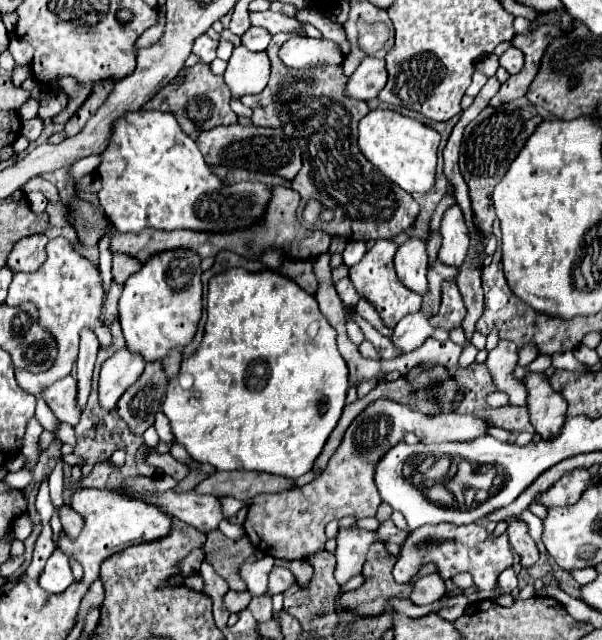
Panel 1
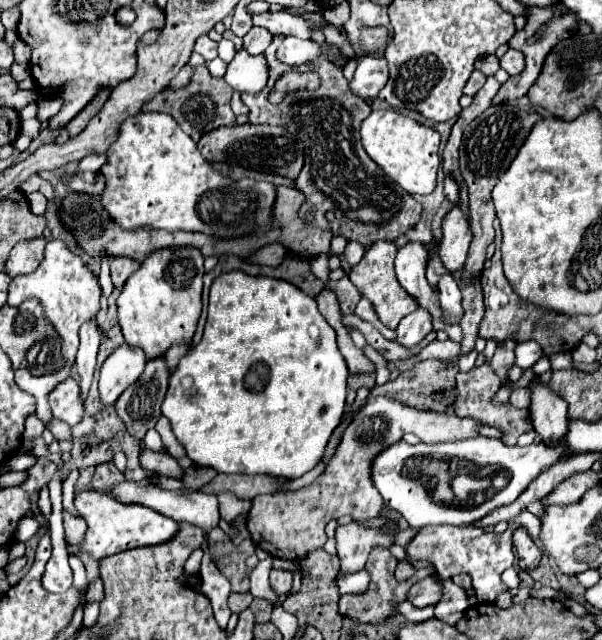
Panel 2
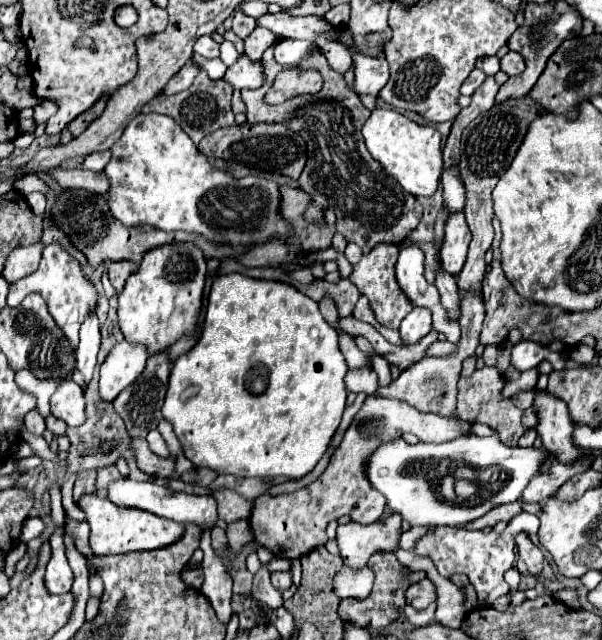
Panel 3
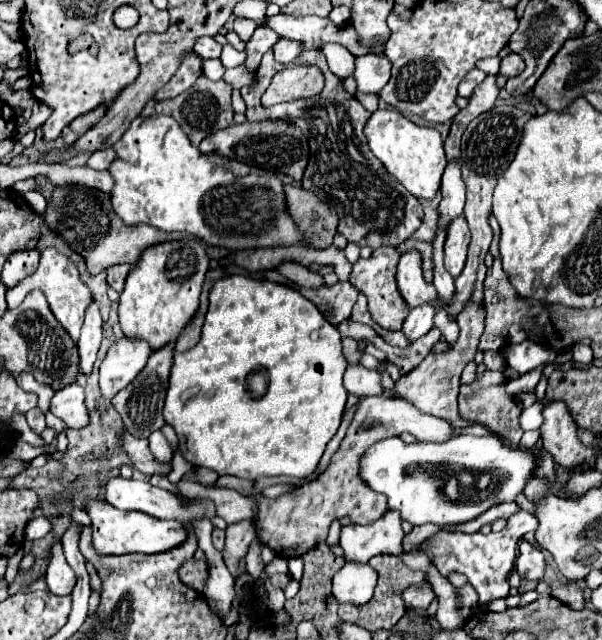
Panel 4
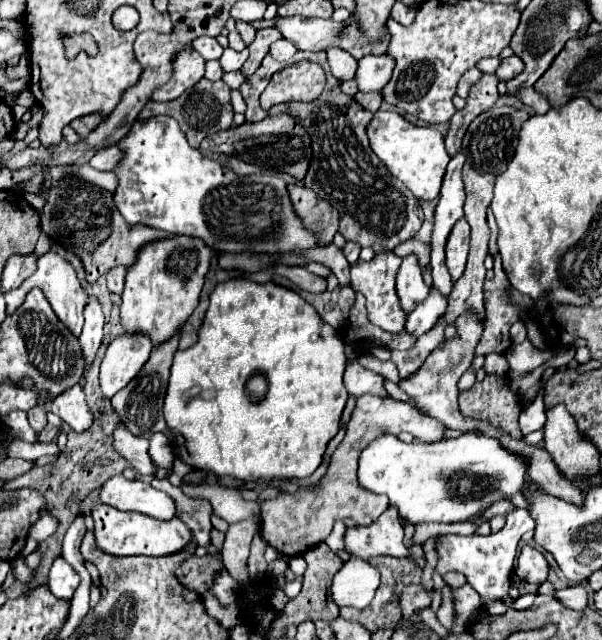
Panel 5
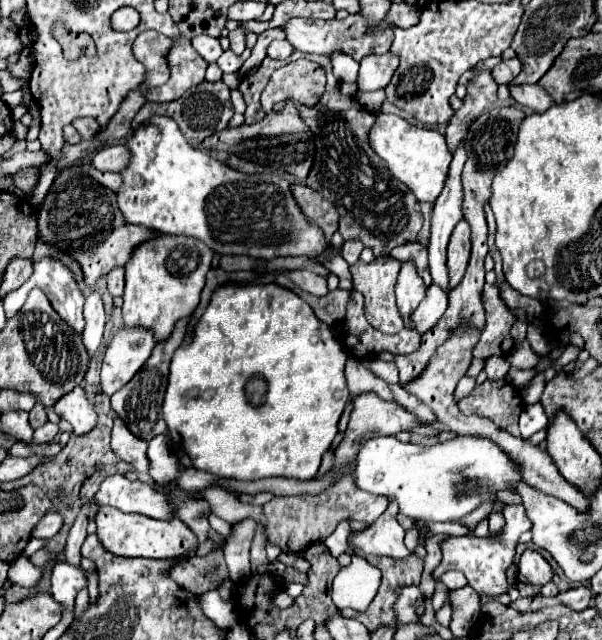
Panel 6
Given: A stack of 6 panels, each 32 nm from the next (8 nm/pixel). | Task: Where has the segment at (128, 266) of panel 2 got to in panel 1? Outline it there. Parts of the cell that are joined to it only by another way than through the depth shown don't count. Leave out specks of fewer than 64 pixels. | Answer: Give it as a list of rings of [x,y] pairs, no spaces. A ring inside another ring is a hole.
[[[114,254],[114,260],[112,260],[112,274],[114,274],[114,280],[116,282],[126,282],[128,276],[132,276],[134,272],[138,272],[142,268],[142,262],[136,260],[134,256],[124,256],[124,254]]]

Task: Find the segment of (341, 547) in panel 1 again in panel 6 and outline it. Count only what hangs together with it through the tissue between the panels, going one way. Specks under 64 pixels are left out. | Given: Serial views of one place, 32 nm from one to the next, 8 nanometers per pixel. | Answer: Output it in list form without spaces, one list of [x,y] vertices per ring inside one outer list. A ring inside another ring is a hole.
[[[390,502],[386,512],[368,528],[352,530],[348,536],[348,546],[360,550],[362,554],[406,558],[410,550],[404,546],[404,528],[396,520],[398,504]]]

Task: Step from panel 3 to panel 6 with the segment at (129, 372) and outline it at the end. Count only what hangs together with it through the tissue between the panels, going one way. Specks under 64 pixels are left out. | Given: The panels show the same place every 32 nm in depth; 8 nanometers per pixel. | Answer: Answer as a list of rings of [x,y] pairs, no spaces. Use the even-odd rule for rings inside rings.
[[[144,328],[120,330],[112,338],[102,362],[102,392],[106,396],[112,396],[120,388],[124,388],[144,366],[154,346],[156,342],[152,338],[152,332]]]

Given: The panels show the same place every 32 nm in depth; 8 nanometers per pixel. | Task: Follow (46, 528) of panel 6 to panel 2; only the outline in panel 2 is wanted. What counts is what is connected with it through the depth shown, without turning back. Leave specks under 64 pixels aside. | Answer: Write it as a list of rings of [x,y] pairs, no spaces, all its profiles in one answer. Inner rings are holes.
[[[25,516],[19,521],[18,528],[15,534],[17,541],[26,542],[29,540],[42,525],[32,517]]]

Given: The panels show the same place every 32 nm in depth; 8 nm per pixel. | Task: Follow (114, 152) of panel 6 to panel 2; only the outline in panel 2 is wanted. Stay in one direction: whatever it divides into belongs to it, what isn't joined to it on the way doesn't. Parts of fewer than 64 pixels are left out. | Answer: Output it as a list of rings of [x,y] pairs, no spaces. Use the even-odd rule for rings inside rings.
[[[92,154],[92,156],[86,156],[78,162],[78,168],[76,168],[76,174],[82,174],[82,172],[98,172],[100,166],[106,162],[106,156],[104,154]]]

